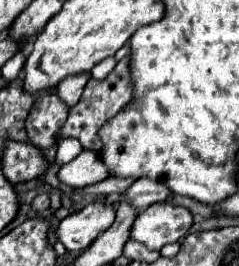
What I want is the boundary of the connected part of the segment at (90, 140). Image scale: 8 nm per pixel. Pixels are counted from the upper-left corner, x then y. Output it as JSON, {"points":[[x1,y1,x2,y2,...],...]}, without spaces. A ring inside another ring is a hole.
{"points":[[124,57,112,69,112,73,106,79,102,79,102,81,98,81,94,77,88,79,80,101,74,107,70,107,70,115,68,115,68,119,64,123,64,127,60,129,60,137,76,137,76,139,80,139,80,143,84,145,84,149,100,151,102,143,100,143,100,139,96,135,98,129,108,119,112,119,130,99,132,99,132,81,130,81,130,73,128,73,128,57]]}

